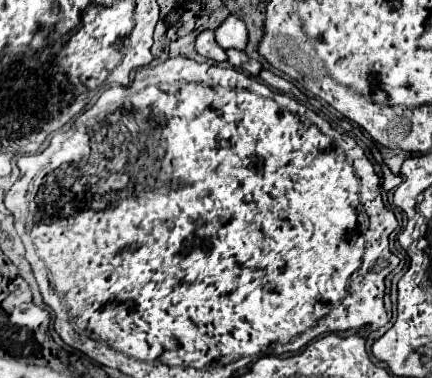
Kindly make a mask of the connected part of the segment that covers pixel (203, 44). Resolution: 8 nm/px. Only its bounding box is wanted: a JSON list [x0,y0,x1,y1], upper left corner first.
[195,31,227,63]

